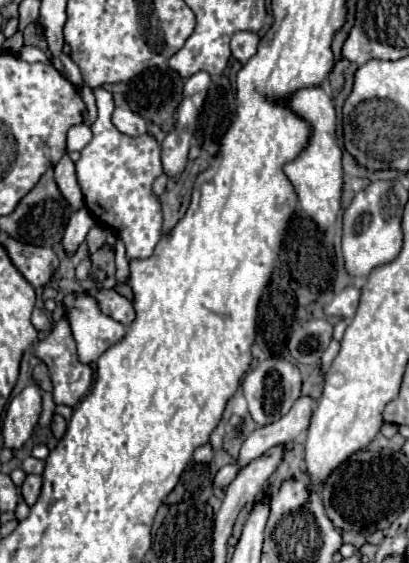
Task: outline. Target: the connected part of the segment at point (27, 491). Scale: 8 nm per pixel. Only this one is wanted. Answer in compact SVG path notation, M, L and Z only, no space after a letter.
M27 475L23 487L21 487L21 495L25 499L25 503L31 507L35 505L39 493L41 493L41 485L43 485L43 479L39 475Z

